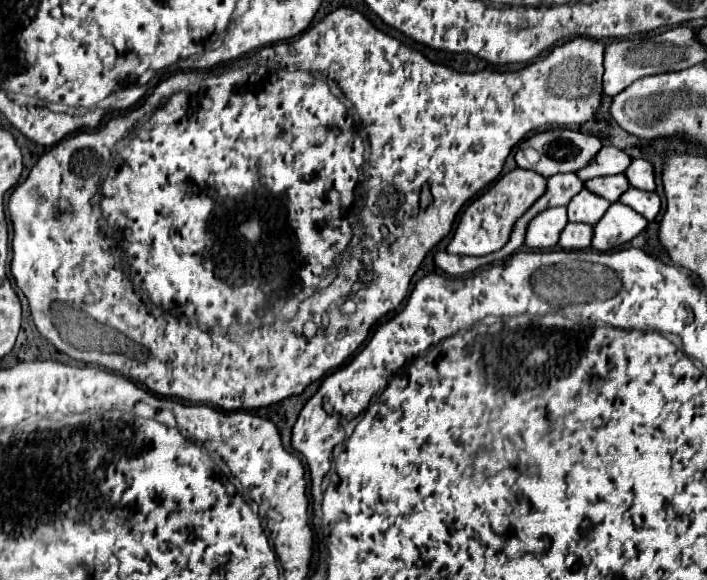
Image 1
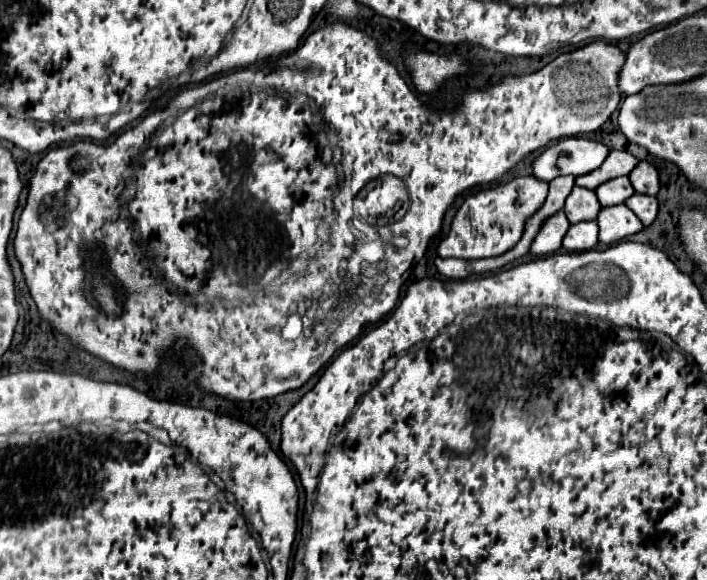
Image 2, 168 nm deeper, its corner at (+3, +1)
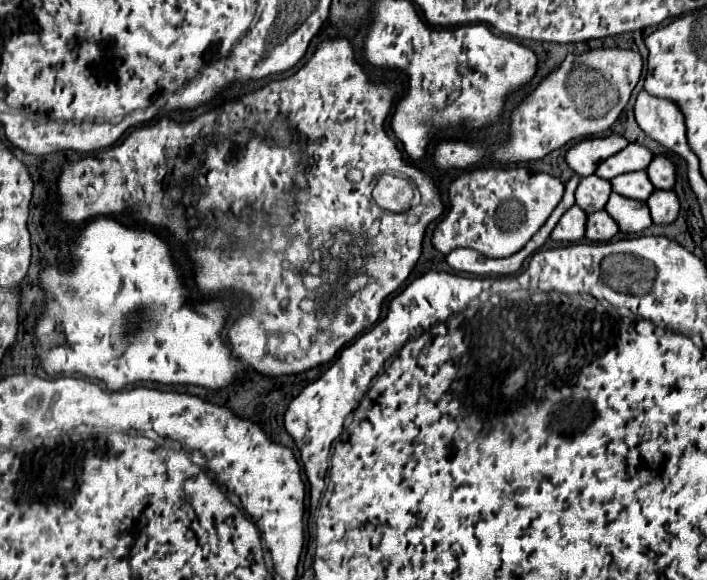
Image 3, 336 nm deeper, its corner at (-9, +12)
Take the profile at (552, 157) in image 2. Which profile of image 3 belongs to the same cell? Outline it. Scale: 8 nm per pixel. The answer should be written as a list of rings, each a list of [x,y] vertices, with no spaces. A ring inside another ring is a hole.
[[[606,136],[606,138],[588,138],[572,146],[566,154],[568,166],[580,174],[590,176],[596,172],[600,162],[618,154],[628,146],[628,140],[622,136]]]

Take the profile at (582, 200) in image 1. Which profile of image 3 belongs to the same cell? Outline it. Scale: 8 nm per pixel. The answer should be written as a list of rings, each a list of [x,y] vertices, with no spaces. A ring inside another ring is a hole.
[[[592,174],[592,176],[580,180],[580,186],[576,190],[576,204],[586,214],[594,214],[606,206],[610,192],[612,192],[612,184],[604,178],[598,178]]]

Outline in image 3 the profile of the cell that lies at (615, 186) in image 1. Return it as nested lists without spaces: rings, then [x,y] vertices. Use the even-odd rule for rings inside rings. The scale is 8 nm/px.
[[[640,170],[640,172],[630,172],[628,176],[616,176],[616,180],[612,180],[612,190],[624,194],[626,198],[646,202],[648,196],[654,192],[654,186],[648,180],[648,174]]]

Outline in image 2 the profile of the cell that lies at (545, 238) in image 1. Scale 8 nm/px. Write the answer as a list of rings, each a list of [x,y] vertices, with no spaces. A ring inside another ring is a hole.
[[[558,211],[552,217],[548,217],[542,223],[538,235],[534,237],[534,241],[530,245],[530,253],[534,253],[534,255],[550,255],[556,249],[560,249],[562,247],[562,237],[566,235],[568,227],[570,227],[570,223],[568,223],[564,211]]]

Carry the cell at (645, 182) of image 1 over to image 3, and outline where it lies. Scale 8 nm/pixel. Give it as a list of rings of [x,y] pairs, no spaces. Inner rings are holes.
[[[656,156],[652,160],[652,164],[648,166],[648,176],[650,182],[658,188],[658,190],[672,190],[674,182],[676,182],[676,170],[672,166],[672,162],[664,156]]]

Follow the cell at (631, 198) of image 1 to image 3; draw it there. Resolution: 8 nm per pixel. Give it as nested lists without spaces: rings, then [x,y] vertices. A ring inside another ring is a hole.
[[[654,190],[652,196],[648,198],[648,208],[650,208],[654,224],[670,224],[678,218],[680,200],[674,192]]]

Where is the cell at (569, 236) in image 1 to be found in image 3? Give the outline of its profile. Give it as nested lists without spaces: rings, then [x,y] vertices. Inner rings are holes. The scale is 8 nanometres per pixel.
[[[600,210],[592,216],[588,216],[588,228],[586,228],[586,238],[592,242],[608,242],[618,234],[618,224],[614,218],[606,212]]]

